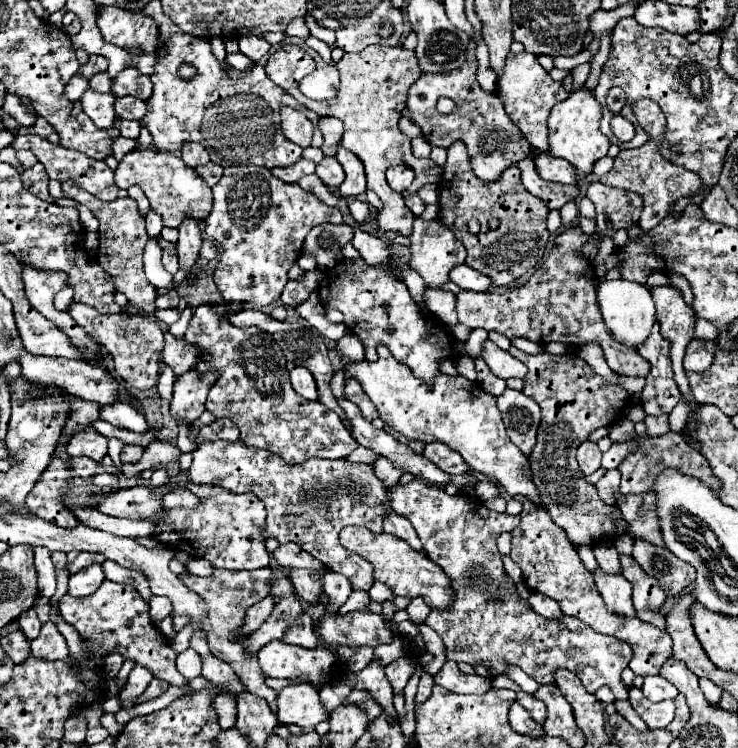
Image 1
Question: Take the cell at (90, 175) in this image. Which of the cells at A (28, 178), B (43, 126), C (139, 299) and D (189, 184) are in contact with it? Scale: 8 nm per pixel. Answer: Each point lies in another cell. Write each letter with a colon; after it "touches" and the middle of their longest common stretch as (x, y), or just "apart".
A: touches (45, 169)
B: touches (39, 135)
C: touches (88, 191)
D: touches (114, 180)

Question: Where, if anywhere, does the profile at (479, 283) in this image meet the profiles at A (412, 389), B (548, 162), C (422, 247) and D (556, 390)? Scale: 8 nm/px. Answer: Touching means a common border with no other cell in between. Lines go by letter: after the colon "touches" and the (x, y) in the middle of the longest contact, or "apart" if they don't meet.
A: apart
B: apart
C: touches (453, 268)
D: apart

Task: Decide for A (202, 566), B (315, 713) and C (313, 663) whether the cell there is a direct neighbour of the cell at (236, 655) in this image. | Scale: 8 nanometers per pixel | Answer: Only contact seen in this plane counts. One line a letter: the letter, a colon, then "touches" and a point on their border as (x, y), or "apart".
A: touches (200, 575)
B: touches (276, 703)
C: touches (260, 665)

